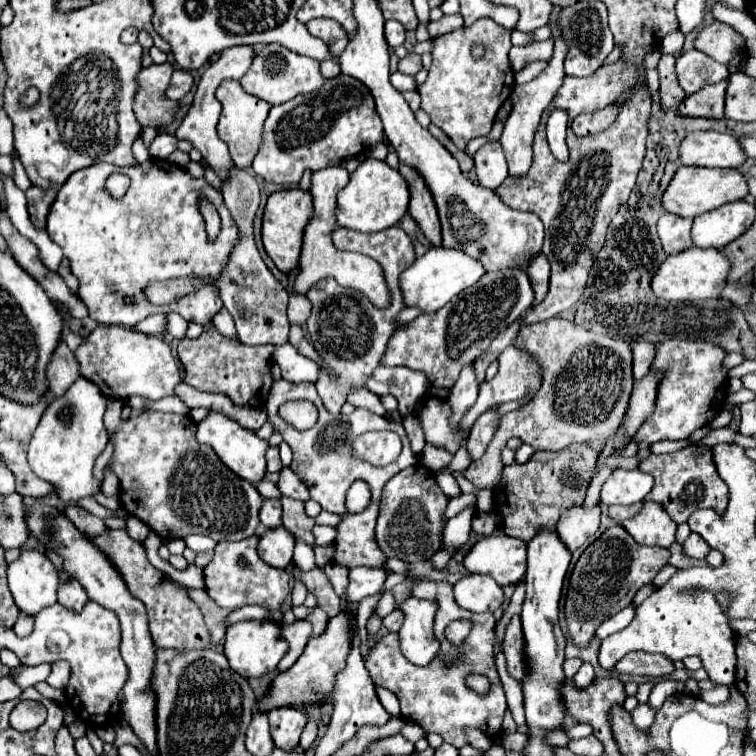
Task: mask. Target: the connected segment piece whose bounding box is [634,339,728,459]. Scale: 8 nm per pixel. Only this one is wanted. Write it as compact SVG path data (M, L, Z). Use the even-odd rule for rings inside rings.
M670 339L658 343L658 353L652 369L664 369L666 377L658 387L658 399L654 415L638 429L636 441L640 441L640 457L644 459L646 447L656 441L678 441L690 437L696 429L708 425L720 411L728 391L726 371L722 369L724 349L708 341L682 341Z

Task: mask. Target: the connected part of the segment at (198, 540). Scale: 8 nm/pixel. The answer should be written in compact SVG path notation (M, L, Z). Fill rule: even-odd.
M188 535L188 537L184 537L184 543L188 549L192 549L196 553L198 551L212 551L216 547L216 543L206 535Z

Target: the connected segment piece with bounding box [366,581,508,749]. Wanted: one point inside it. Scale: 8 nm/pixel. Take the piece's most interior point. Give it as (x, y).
(436, 696)

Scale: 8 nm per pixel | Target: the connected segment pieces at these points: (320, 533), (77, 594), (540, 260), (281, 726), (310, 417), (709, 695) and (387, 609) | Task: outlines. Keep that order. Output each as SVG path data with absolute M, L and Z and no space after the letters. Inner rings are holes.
M316 525L314 527L314 537L316 537L318 545L332 543L334 541L334 533L336 533L336 527L330 527L330 525Z
M68 579L58 587L58 603L64 605L66 609L80 611L86 605L86 601L88 601L88 595L82 589L82 585L78 585L76 579Z
M538 253L538 257L534 257L534 261L530 261L530 269L526 269L526 273L528 273L532 289L536 293L534 305L538 305L544 299L546 291L548 291L548 277L550 277L550 263L548 263L548 259L542 253Z
M278 707L268 713L270 733L280 749L294 749L306 725L306 717L296 707Z
M288 401L278 409L278 415L292 425L294 429L310 429L316 419L318 419L318 411L310 401Z
M720 685L715 689L702 690L700 697L710 704L720 704L726 701L729 697L729 690L726 685Z
M392 589L384 591L380 595L380 601L378 601L378 615L380 617L386 617L388 613L392 613L396 609L396 603L394 603L394 595L392 595Z

